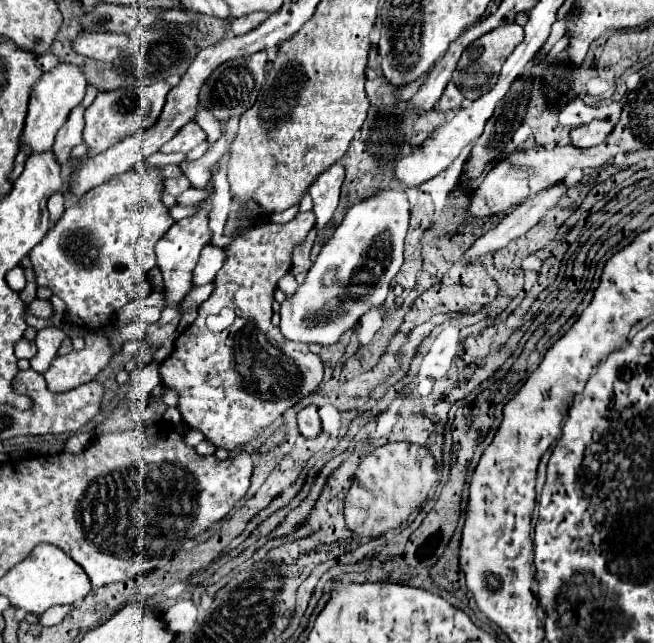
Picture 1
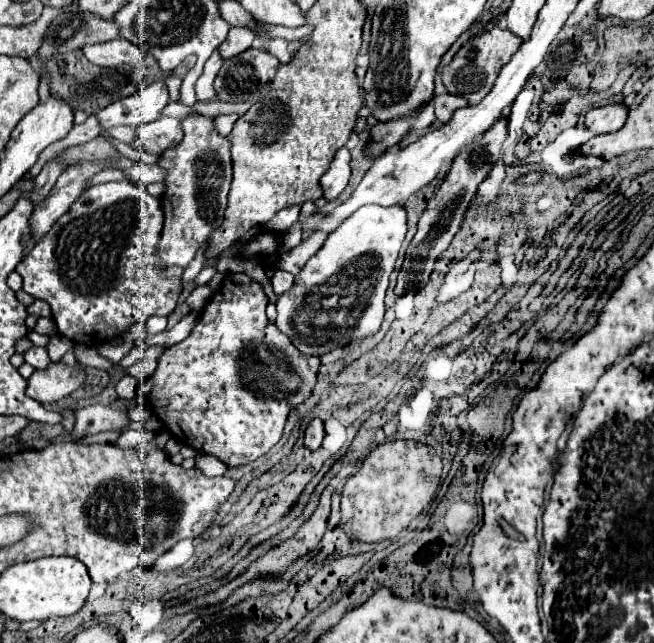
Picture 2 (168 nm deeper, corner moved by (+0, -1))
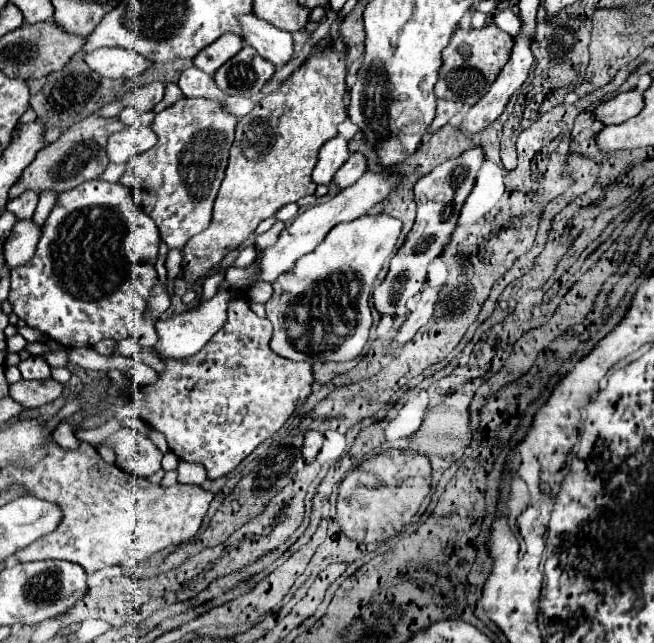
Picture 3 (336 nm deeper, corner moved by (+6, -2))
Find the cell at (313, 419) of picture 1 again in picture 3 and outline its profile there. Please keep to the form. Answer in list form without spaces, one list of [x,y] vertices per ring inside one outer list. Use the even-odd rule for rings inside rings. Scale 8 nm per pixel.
[[[312,430],[312,432],[306,434],[304,448],[302,448],[302,456],[304,456],[306,462],[312,462],[318,456],[318,452],[322,450],[322,442],[324,442],[324,436],[320,432]]]

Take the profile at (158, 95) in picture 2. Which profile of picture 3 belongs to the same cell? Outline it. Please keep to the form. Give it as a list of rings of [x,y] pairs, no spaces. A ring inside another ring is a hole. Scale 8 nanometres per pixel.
[[[152,82],[146,86],[140,86],[134,92],[128,92],[124,96],[124,106],[132,106],[138,110],[138,114],[142,112],[150,112],[164,96],[164,84],[162,82]]]

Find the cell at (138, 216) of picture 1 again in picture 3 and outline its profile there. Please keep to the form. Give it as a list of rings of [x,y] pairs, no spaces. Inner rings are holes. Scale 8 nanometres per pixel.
[[[90,180],[74,190],[62,192],[42,226],[36,254],[28,264],[10,272],[12,290],[8,300],[14,314],[66,348],[90,348],[104,338],[116,342],[124,340],[130,336],[128,328],[140,320],[150,288],[158,278],[154,268],[158,242],[160,236],[154,220],[150,220],[146,212],[136,206],[130,188],[104,180]]]

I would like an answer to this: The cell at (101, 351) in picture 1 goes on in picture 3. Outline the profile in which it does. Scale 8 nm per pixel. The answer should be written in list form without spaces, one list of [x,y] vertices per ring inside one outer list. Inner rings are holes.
[[[48,378],[48,380],[20,380],[16,384],[10,386],[10,398],[18,404],[22,404],[24,408],[38,408],[42,404],[48,404],[52,400],[56,400],[62,394],[62,384],[58,384],[56,380]]]

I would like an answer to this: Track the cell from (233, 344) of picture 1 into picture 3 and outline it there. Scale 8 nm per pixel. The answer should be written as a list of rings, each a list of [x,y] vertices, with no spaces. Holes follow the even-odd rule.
[[[236,298],[230,302],[228,322],[200,352],[186,360],[166,360],[166,370],[158,376],[156,384],[139,387],[130,395],[131,401],[138,401],[140,418],[166,436],[170,450],[184,462],[202,464],[210,480],[234,470],[252,450],[276,434],[292,412],[310,396],[310,386],[314,382],[312,366],[308,362],[292,362],[274,356],[274,352],[270,352],[270,336],[270,320],[258,318],[250,310],[246,298]]]

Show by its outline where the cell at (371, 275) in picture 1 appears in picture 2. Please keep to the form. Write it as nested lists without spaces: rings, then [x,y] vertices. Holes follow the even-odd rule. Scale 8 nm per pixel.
[[[364,205],[358,211],[354,211],[344,223],[340,223],[336,231],[328,235],[320,251],[304,265],[300,275],[296,275],[294,287],[278,297],[276,327],[284,335],[288,335],[294,347],[304,355],[322,355],[336,347],[344,347],[356,339],[374,335],[380,329],[384,317],[386,289],[404,235],[406,235],[406,209],[402,205],[390,205],[390,207]]]

